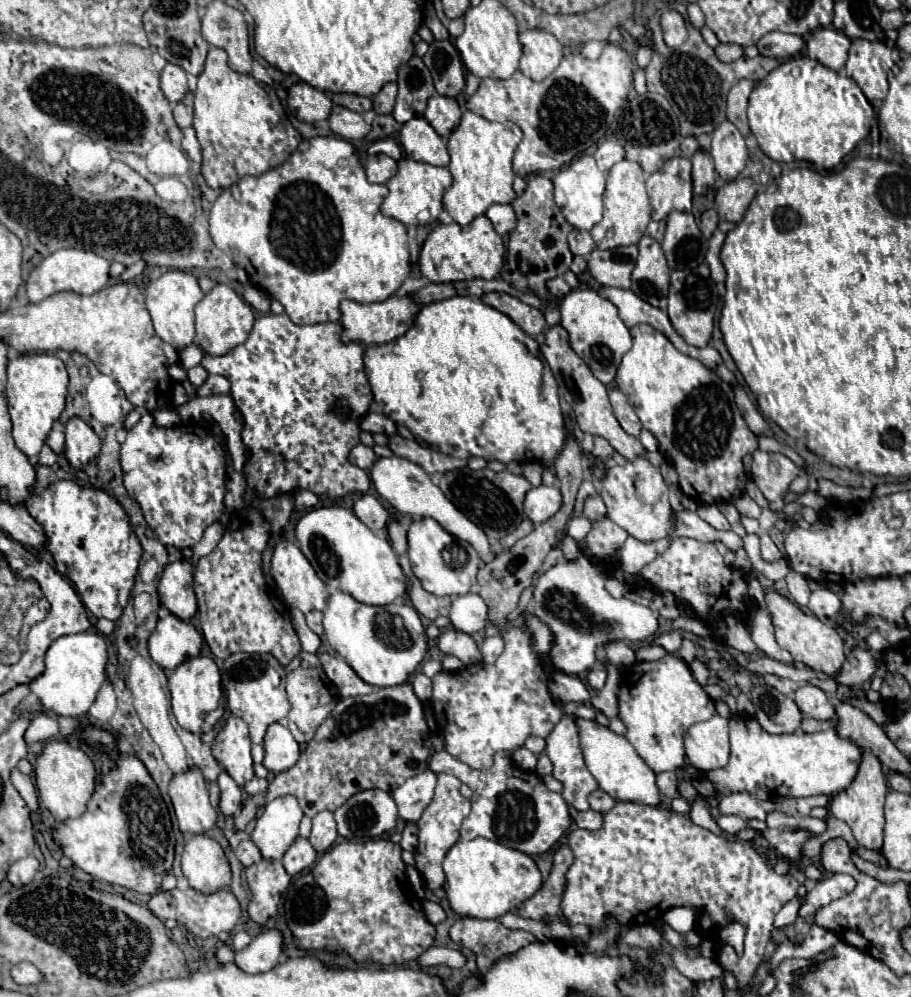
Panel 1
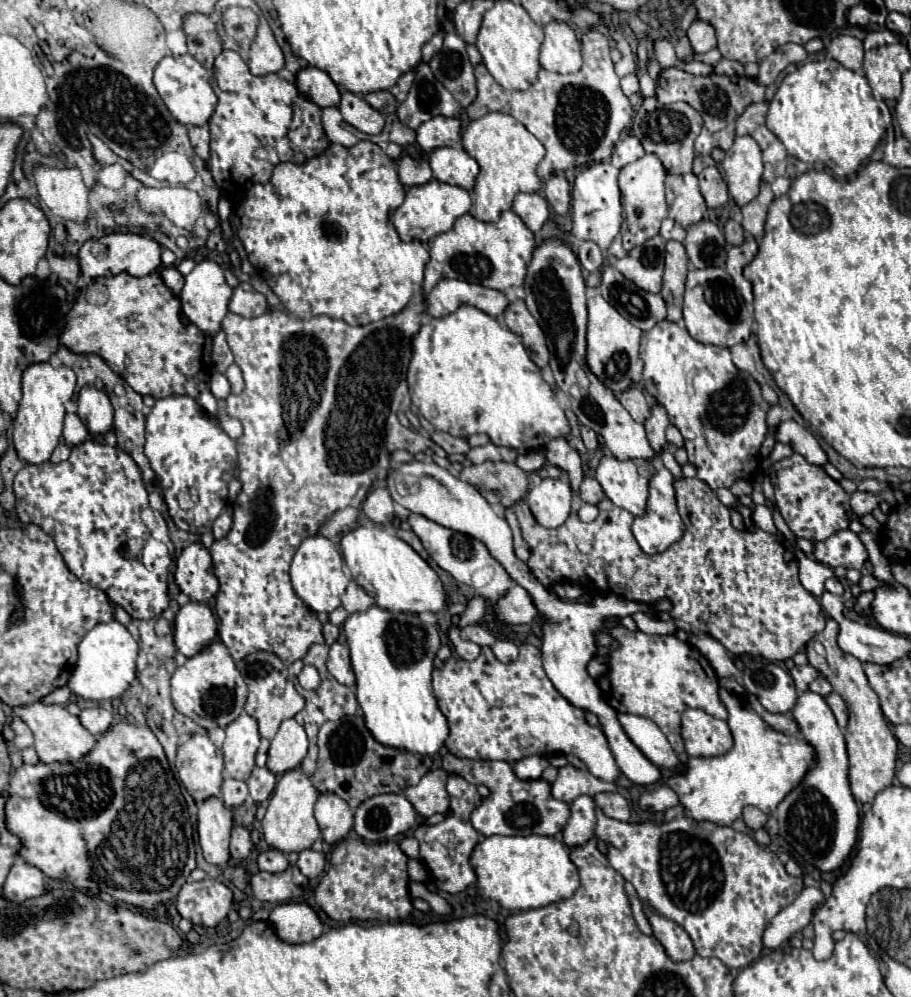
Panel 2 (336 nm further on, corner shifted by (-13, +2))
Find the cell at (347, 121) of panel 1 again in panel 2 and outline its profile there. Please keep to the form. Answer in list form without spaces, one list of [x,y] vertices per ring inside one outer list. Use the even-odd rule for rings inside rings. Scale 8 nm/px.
[[[344,92],[338,110],[342,112],[344,122],[348,122],[364,134],[380,134],[384,128],[382,114],[370,108],[370,104],[366,104],[366,100],[360,94]]]

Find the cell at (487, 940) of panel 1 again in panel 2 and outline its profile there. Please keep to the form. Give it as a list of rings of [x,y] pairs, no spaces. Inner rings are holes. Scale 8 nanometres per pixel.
[[[644,910],[644,912],[646,912],[646,916],[648,916],[650,924],[652,924],[656,940],[664,946],[670,960],[686,962],[686,960],[694,958],[694,954],[696,954],[694,944],[692,944],[688,932],[682,926],[678,926],[672,920],[666,920],[664,916],[658,916],[652,910]]]

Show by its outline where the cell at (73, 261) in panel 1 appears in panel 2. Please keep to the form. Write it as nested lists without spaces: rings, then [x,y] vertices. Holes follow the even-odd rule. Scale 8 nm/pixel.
[[[106,234],[102,238],[90,238],[82,244],[78,252],[78,264],[84,278],[98,278],[98,276],[116,276],[128,272],[136,278],[152,274],[160,266],[160,246],[150,240],[148,236],[138,234]]]

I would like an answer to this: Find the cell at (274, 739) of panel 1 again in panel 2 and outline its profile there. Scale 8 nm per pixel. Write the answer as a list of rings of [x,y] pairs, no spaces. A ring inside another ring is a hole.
[[[288,718],[280,724],[276,736],[270,740],[266,766],[274,774],[284,774],[288,770],[298,768],[306,752],[308,752],[308,738],[304,728],[294,718]]]

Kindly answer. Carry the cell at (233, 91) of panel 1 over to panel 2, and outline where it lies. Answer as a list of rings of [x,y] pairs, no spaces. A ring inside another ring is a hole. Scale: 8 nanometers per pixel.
[[[224,50],[214,62],[210,82],[218,96],[218,106],[208,120],[208,126],[210,132],[218,132],[218,140],[210,140],[208,168],[220,188],[226,186],[226,180],[236,184],[246,180],[266,182],[276,164],[302,164],[330,146],[320,122],[322,108],[301,96],[294,84],[280,78],[274,83],[270,78],[254,76],[234,50]]]

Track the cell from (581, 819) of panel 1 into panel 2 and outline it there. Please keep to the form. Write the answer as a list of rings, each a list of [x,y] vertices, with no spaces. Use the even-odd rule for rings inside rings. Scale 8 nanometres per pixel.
[[[580,796],[570,804],[570,820],[564,826],[564,844],[568,848],[582,846],[586,840],[594,836],[594,826],[596,826],[596,804],[594,798],[590,796]]]

